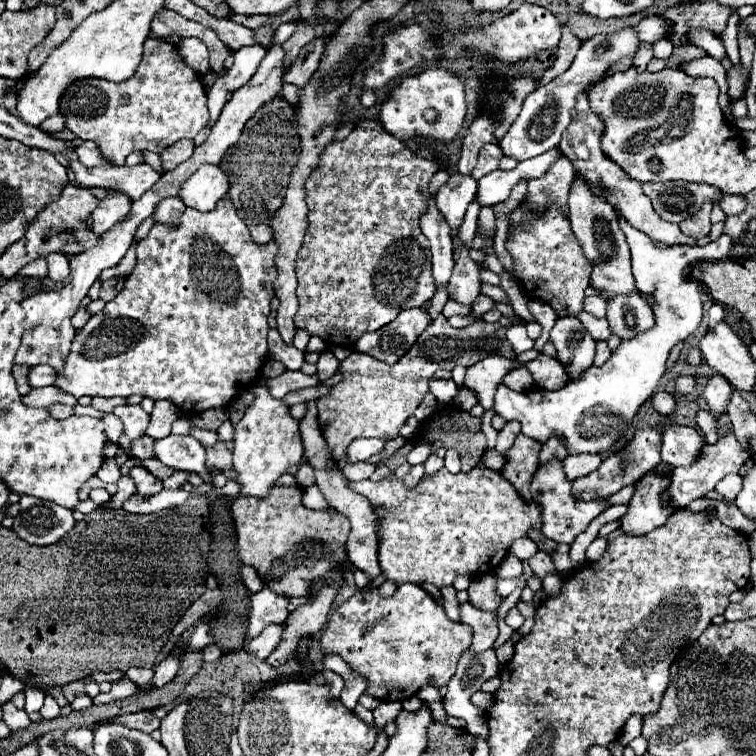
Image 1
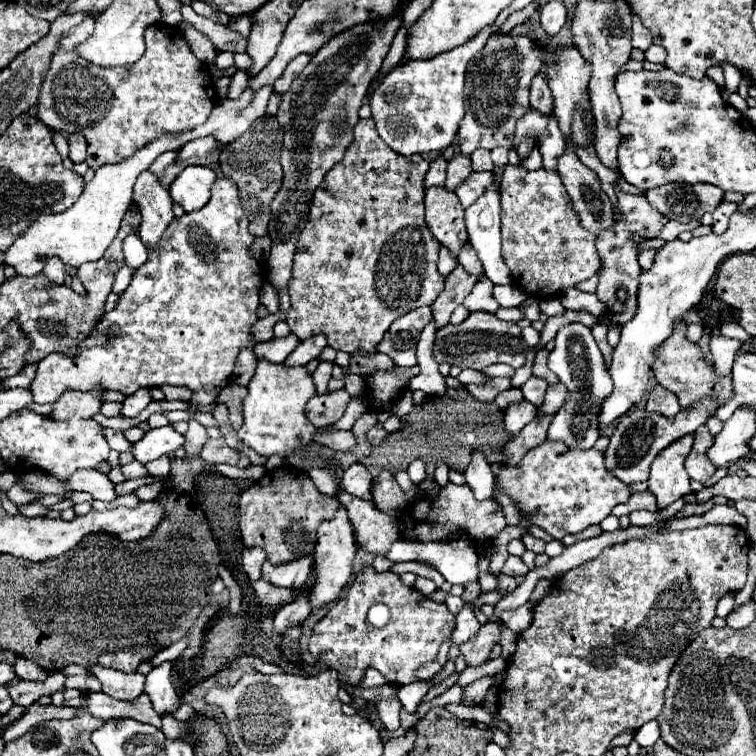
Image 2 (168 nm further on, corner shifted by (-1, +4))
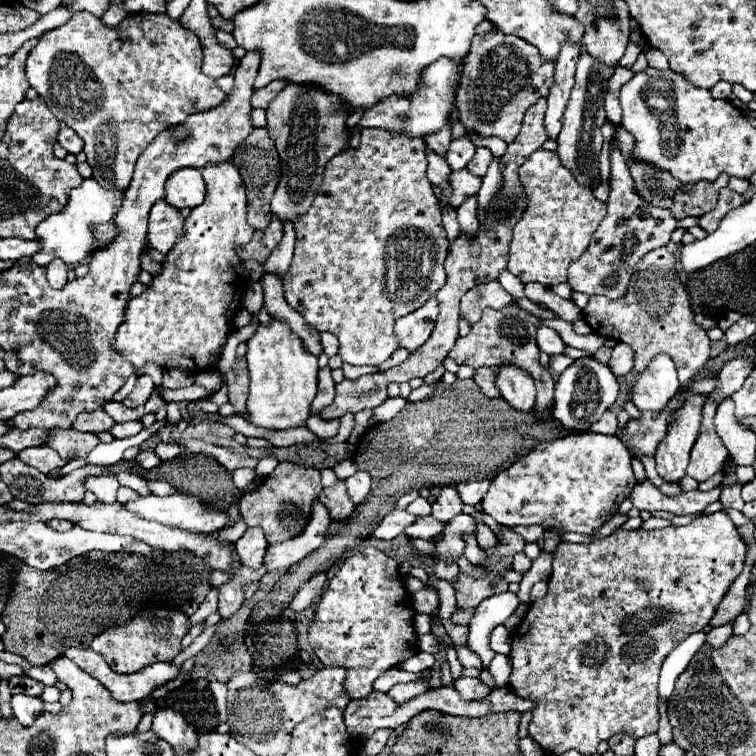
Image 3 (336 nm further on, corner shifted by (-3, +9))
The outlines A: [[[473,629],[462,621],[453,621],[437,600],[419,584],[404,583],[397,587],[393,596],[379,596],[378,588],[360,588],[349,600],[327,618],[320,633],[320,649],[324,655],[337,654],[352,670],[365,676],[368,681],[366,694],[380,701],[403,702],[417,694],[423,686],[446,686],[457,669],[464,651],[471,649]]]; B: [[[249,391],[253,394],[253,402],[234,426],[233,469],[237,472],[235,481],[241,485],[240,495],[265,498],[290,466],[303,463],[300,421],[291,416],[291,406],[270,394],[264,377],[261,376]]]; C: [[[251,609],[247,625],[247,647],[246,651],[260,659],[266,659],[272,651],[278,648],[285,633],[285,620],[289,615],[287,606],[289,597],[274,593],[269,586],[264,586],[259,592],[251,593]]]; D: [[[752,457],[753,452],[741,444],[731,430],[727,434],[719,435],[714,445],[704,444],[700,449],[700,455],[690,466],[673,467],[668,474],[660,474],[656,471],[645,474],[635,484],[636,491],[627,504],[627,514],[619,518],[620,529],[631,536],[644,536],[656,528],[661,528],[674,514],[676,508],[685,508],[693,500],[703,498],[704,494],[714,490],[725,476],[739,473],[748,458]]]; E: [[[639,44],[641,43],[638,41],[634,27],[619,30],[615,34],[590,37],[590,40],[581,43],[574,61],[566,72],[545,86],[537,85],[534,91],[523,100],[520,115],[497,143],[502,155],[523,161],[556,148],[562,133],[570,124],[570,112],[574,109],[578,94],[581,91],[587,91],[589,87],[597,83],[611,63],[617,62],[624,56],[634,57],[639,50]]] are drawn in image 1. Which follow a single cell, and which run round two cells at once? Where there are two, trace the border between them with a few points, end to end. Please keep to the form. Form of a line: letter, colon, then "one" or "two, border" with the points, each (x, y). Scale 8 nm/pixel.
A: one
B: one
C: two, border (284, 623), (270, 623), (258, 635), (247, 641)
D: two, border (671, 473), (670, 483), (663, 494), (676, 507)
E: one

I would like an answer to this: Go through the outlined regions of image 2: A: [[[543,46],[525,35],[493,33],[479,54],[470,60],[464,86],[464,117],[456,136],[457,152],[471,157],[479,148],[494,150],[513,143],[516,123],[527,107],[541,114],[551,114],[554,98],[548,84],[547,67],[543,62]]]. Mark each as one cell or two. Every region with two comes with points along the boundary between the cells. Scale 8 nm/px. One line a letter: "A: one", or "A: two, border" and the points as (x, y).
A: two, border (544, 63), (530, 81), (530, 106)

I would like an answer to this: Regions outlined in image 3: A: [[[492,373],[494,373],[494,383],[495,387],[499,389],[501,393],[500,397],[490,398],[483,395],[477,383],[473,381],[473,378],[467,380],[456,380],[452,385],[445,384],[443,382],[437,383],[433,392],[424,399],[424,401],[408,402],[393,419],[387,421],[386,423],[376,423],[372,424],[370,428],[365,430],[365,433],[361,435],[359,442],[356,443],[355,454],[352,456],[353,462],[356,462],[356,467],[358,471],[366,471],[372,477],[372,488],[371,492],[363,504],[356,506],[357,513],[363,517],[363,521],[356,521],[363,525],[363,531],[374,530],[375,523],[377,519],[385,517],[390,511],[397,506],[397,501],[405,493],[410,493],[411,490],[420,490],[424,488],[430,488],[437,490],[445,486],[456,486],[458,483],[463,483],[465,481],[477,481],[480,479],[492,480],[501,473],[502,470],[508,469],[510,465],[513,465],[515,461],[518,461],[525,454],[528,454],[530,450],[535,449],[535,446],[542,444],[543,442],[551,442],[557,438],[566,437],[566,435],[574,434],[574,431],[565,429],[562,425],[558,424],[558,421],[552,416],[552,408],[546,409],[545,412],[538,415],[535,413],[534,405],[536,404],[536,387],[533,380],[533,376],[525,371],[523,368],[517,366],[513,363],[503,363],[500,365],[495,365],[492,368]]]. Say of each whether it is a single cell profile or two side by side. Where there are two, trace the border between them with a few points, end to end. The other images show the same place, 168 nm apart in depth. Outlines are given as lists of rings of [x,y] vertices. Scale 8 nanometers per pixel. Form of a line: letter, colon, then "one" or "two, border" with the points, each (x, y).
A: two, border (501, 396), (516, 410), (533, 410)

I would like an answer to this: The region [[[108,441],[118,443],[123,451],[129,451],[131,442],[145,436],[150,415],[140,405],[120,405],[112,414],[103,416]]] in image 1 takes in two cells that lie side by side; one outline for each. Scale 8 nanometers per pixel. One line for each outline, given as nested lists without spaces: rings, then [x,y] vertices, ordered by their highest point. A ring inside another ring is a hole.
[[[130,404],[114,408],[112,414],[123,422],[124,433],[119,439],[118,445],[123,451],[129,451],[133,440],[145,436],[150,415],[140,405],[130,406]]]
[[[105,414],[103,416],[103,422],[108,441],[118,443],[124,433],[123,422],[113,414]]]

